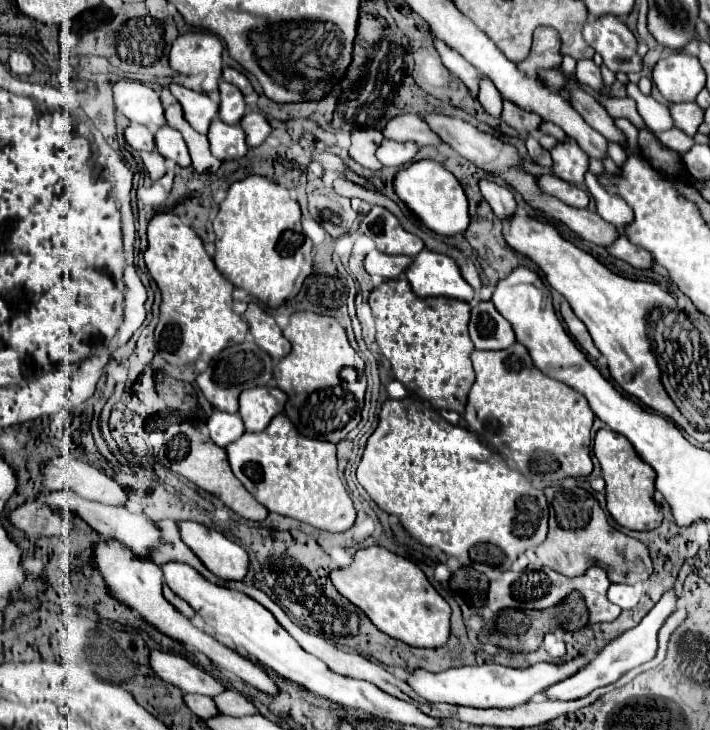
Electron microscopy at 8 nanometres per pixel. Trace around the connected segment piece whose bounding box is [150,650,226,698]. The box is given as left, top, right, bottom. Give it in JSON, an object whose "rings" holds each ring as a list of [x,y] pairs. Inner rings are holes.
{"rings":[[[152,650],[150,666],[162,680],[178,686],[184,694],[202,694],[202,696],[216,698],[218,694],[222,694],[226,690],[224,684],[220,684],[214,676],[210,676],[202,668],[194,666],[180,654]]]}

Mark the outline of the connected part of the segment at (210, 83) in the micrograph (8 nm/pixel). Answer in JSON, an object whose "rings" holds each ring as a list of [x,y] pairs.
{"rings":[[[188,32],[174,40],[170,66],[178,74],[202,76],[206,92],[216,90],[222,78],[222,42],[210,32]]]}

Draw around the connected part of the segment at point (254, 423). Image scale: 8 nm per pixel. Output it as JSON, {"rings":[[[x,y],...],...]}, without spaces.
{"rings":[[[256,386],[242,392],[238,414],[246,424],[246,432],[264,430],[270,424],[270,420],[284,410],[286,398],[288,396],[280,388],[270,386]]]}

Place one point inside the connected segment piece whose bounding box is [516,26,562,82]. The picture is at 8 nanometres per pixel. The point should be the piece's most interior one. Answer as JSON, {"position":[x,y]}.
{"position":[545,53]}

